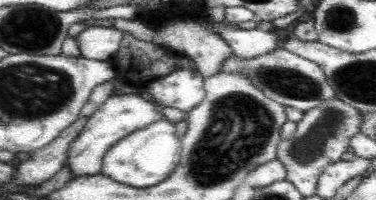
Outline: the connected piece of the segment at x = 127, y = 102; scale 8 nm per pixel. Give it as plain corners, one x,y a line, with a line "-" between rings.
137,94
111,95
104,100
104,104
89,117
86,128
74,139
68,149
67,167
74,176
84,176
84,174
98,174
101,172
100,165
103,156
108,149
121,138
133,134
136,130
148,128
160,120
166,120
161,109
162,104
152,100
145,100

